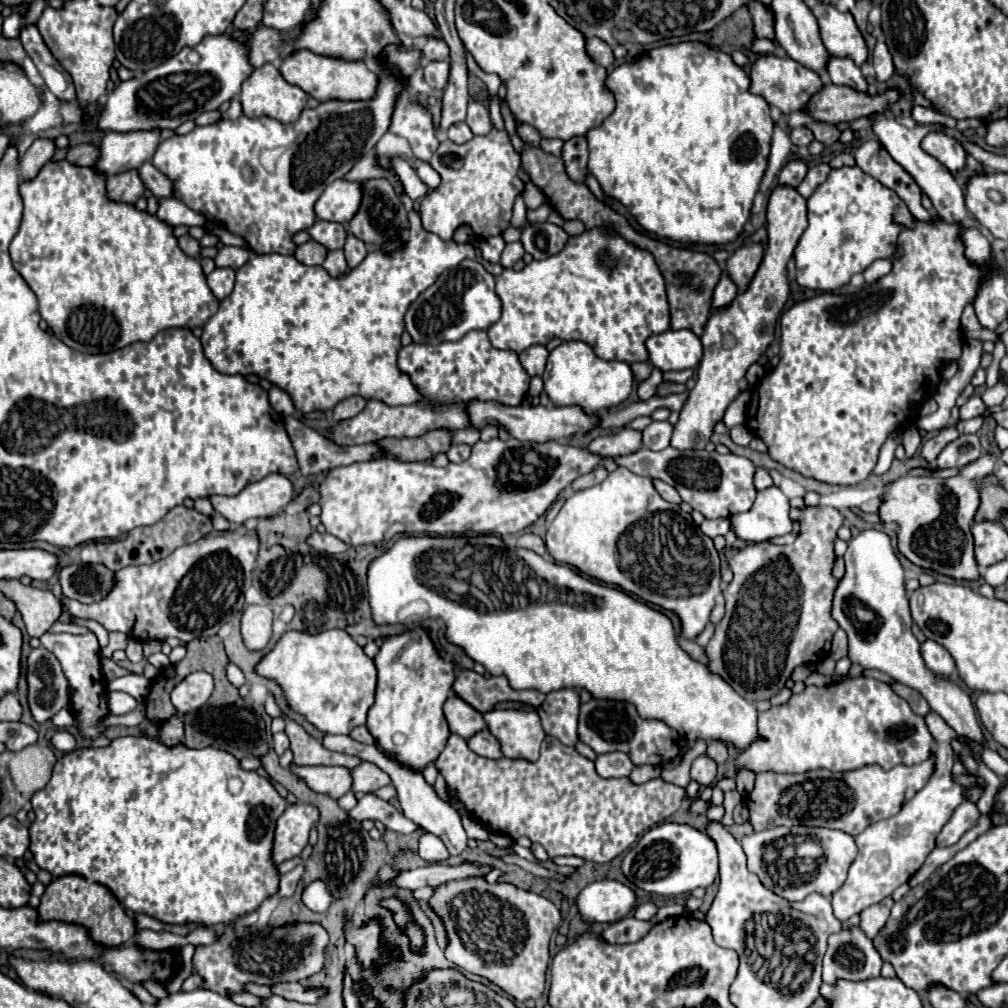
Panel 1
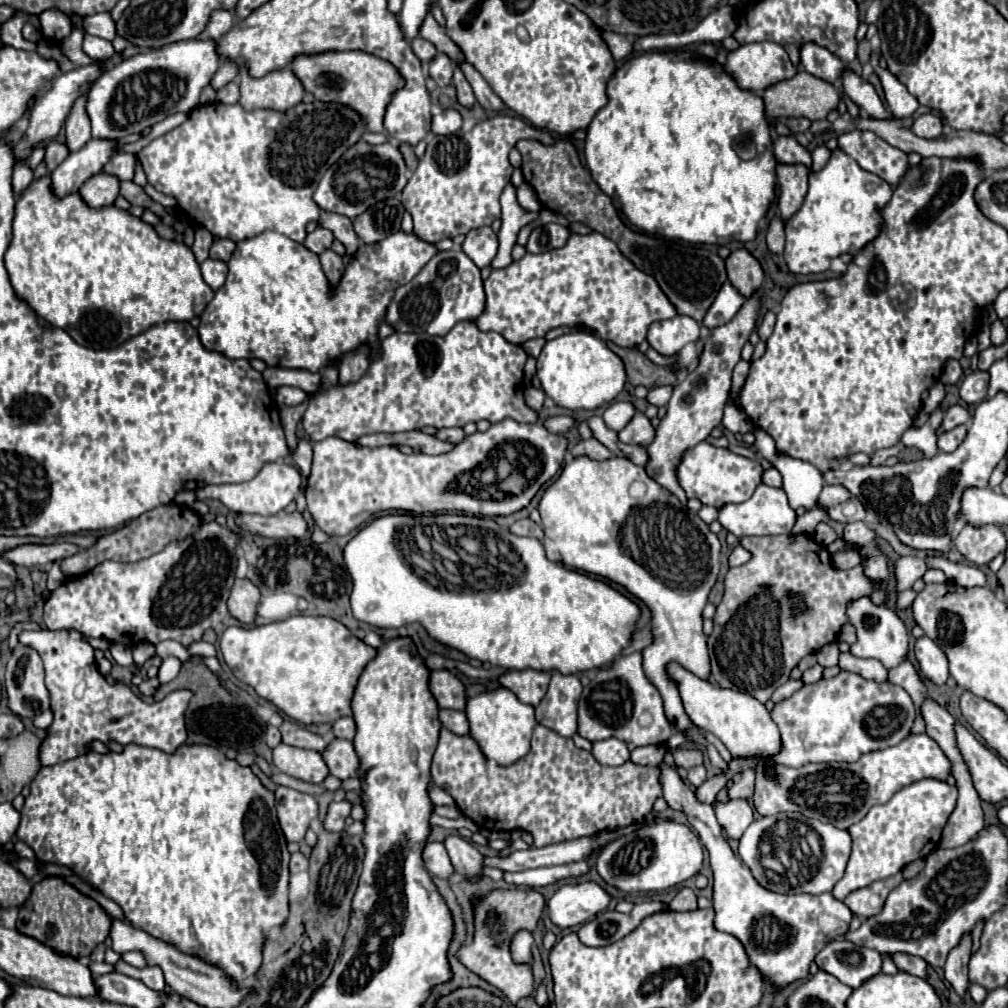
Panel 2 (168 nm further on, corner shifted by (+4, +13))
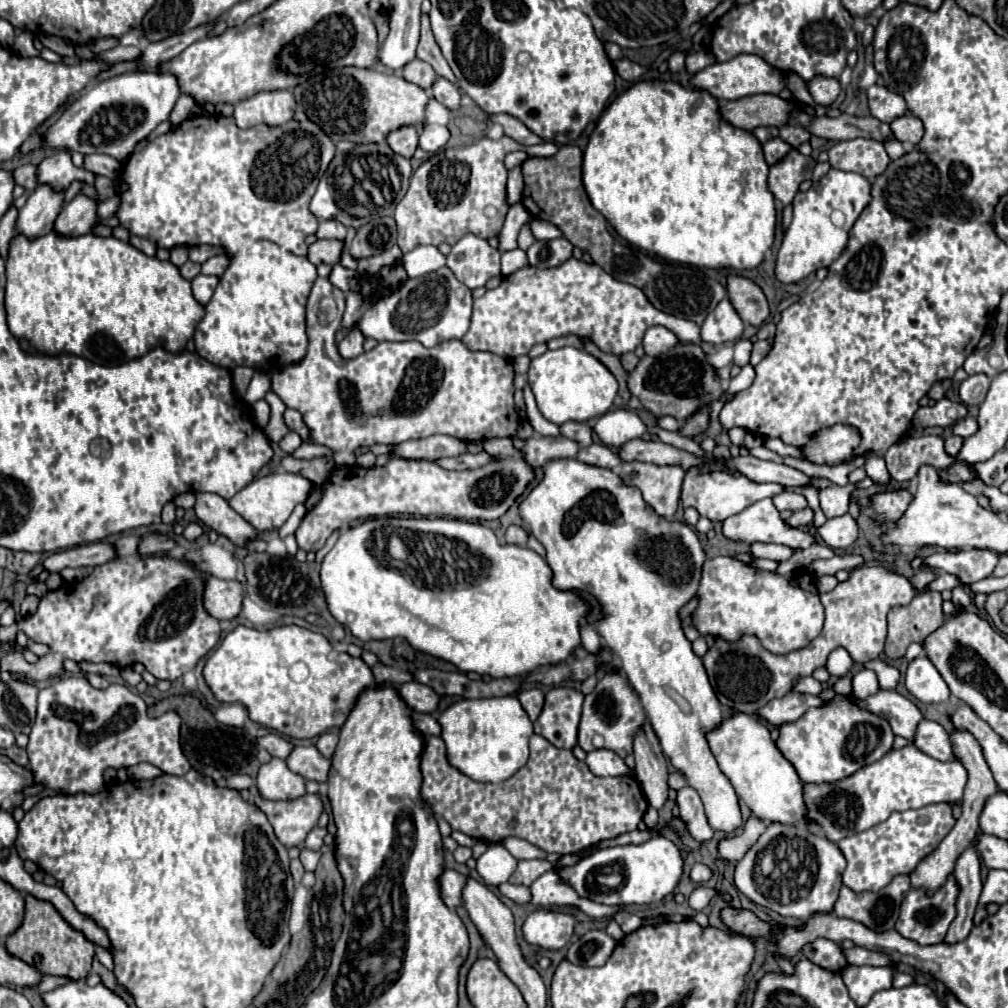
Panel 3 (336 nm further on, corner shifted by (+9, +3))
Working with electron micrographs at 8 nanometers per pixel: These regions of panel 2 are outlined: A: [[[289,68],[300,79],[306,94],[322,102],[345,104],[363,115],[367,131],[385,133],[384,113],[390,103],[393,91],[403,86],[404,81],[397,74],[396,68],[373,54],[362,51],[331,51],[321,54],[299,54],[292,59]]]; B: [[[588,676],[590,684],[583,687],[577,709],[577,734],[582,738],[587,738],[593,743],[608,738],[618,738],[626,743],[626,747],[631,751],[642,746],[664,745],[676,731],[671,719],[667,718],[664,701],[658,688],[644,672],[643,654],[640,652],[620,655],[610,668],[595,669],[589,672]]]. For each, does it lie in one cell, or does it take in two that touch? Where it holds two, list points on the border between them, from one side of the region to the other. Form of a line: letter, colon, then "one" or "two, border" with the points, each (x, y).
A: one
B: one

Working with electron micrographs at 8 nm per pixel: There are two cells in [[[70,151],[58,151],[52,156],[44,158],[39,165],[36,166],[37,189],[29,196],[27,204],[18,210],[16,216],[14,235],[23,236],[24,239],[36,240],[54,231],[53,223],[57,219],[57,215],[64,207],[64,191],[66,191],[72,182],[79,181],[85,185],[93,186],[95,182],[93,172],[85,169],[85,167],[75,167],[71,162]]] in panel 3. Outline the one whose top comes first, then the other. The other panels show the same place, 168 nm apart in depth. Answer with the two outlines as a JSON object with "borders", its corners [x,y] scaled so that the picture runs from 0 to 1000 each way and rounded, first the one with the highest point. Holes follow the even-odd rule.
{"borders":[[[[58,150],[44,157],[36,165],[38,186],[46,185],[53,192],[58,192],[58,190],[65,189],[74,180],[92,185],[95,173],[84,166],[74,166],[70,158],[69,150]]],[[[37,186],[27,202],[18,208],[14,233],[36,238],[54,229],[53,221],[63,205],[63,190],[53,192],[48,186]]]]}

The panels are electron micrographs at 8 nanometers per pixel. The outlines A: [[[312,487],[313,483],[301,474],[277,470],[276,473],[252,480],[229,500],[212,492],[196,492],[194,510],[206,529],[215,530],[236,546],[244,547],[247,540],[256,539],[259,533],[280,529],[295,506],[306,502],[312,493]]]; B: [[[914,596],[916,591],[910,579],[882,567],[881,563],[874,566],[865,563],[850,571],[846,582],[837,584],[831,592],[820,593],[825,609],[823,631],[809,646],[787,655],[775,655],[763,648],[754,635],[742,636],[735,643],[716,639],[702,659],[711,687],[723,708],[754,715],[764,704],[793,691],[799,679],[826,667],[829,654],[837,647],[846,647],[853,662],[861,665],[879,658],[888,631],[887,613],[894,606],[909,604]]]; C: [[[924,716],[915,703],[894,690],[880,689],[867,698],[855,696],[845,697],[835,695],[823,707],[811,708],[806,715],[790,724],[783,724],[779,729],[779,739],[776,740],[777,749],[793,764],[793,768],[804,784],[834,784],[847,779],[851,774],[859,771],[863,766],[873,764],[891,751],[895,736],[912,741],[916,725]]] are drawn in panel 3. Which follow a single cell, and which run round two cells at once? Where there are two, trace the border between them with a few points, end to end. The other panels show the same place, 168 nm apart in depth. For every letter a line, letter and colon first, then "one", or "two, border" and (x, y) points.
A: two, border (228, 500), (228, 503), (258, 533)
B: one
C: two, border (848, 697), (847, 700), (849, 702), (883, 718), (895, 735)

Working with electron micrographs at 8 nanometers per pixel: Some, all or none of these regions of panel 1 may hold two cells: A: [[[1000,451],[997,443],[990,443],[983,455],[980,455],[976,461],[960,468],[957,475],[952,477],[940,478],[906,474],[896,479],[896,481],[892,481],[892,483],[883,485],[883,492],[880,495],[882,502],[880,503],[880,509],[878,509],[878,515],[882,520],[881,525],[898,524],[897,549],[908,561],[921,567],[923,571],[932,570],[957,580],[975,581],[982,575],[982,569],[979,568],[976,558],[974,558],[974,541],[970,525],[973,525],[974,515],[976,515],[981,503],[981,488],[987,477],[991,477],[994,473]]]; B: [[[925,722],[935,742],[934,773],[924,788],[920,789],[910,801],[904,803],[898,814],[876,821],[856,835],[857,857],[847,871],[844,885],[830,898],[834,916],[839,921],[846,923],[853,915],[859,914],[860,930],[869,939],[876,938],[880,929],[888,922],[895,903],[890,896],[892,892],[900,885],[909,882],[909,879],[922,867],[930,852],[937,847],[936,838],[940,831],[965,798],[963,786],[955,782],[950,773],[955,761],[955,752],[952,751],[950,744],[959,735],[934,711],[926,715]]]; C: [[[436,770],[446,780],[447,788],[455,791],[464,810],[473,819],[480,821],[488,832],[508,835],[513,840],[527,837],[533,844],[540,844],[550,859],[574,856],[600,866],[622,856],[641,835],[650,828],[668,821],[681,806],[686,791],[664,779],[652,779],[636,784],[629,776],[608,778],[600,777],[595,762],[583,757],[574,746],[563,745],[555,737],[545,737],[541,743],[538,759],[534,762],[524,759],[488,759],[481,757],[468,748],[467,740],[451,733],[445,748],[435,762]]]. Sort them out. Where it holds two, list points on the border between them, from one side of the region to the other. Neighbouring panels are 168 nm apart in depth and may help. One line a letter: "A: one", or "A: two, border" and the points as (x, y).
A: one
B: two, border (889, 896), (866, 906), (859, 914)
C: one

